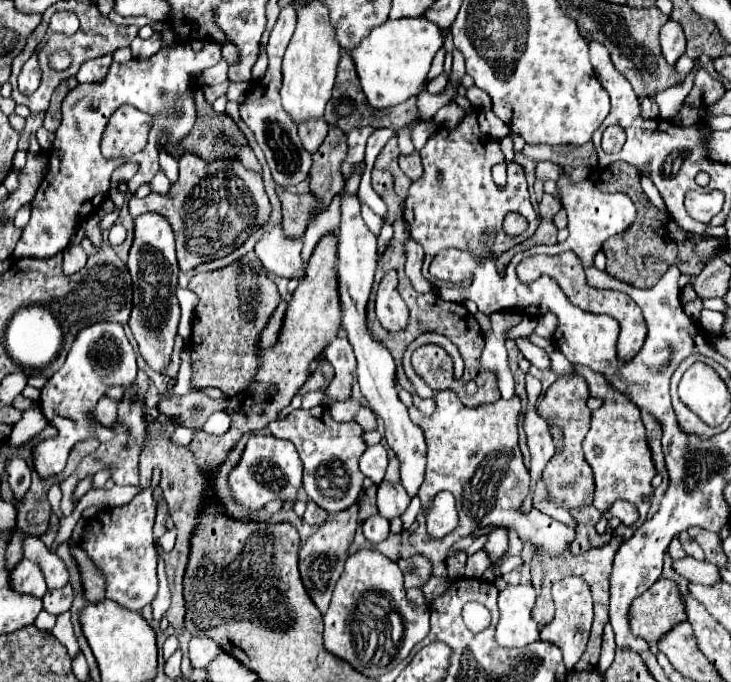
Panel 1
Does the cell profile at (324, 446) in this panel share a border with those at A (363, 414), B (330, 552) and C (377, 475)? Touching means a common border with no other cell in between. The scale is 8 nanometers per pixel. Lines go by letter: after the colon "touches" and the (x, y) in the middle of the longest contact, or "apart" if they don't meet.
A: touches (358, 424)
B: touches (343, 510)
C: touches (358, 463)

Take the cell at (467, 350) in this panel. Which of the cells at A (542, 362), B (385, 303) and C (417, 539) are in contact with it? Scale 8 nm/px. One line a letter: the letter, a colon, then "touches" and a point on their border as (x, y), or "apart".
A: apart
B: touches (401, 299)
C: touches (473, 406)

